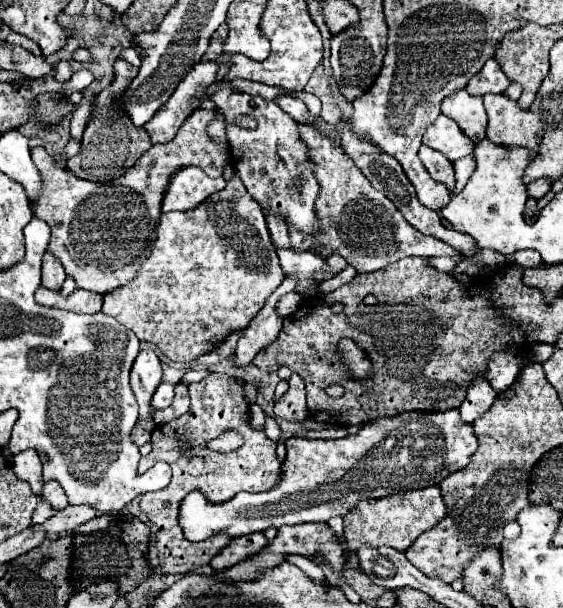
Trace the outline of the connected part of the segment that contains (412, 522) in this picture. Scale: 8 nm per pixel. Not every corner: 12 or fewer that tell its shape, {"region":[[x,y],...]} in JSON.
{"region":[[438,486],[360,500],[344,516],[358,548],[404,552],[446,516]]}

